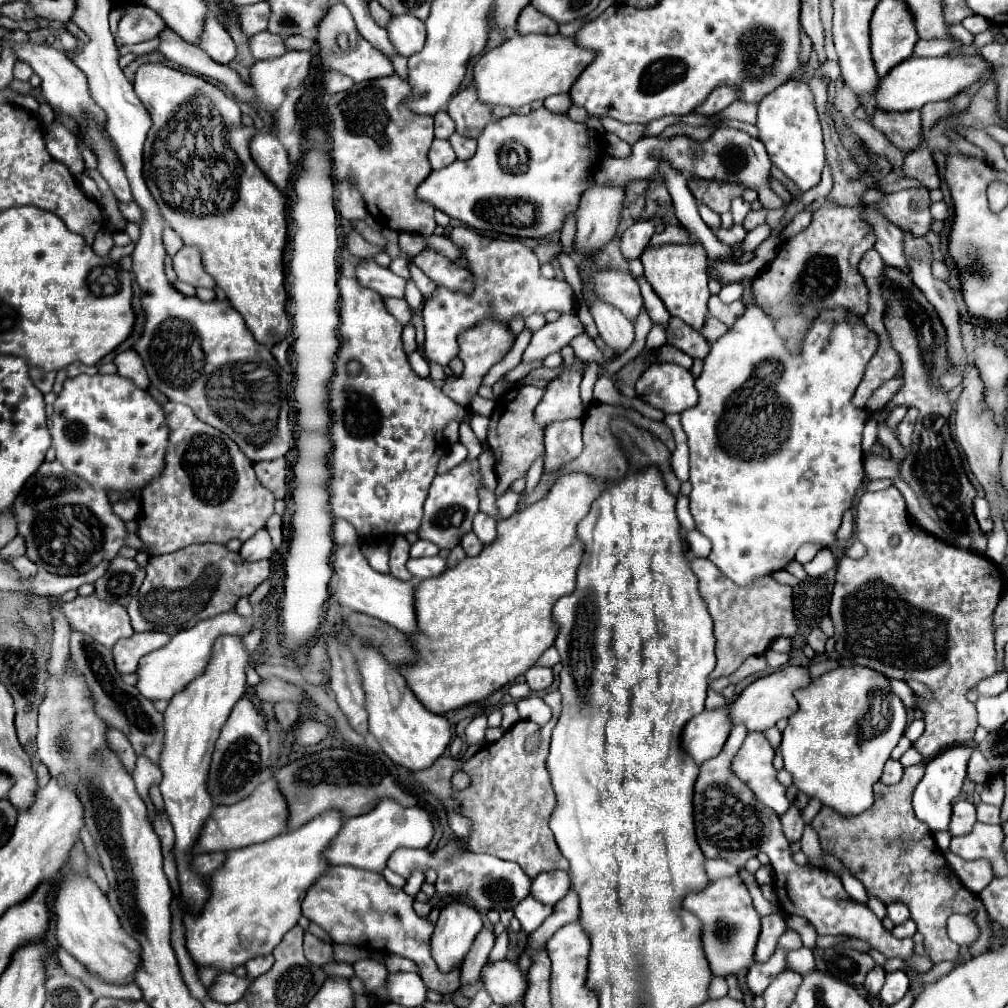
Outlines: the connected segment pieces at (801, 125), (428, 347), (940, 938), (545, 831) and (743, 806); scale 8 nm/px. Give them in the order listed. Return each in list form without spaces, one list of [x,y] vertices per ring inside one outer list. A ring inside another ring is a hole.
[[[805,81],[785,83],[779,91],[775,91],[775,95],[763,99],[763,103],[759,103],[757,129],[759,141],[765,145],[771,163],[781,169],[801,191],[809,191],[821,181],[821,169],[825,163],[823,133],[813,93]]]
[[[455,227],[449,239],[459,247],[461,259],[473,277],[473,291],[449,291],[437,287],[431,299],[425,303],[425,353],[431,361],[447,367],[447,363],[457,357],[457,335],[475,327],[483,319],[509,323],[515,317],[529,317],[533,313],[557,311],[561,315],[577,313],[577,301],[573,289],[565,281],[547,279],[541,275],[541,265],[537,255],[517,239],[493,239],[477,233],[469,227]]]
[[[919,763],[915,767],[907,767],[903,779],[897,785],[885,785],[881,781],[875,783],[875,805],[871,809],[867,809],[863,815],[847,819],[847,817],[835,815],[835,811],[831,811],[829,807],[823,807],[819,811],[819,815],[811,821],[811,827],[817,831],[823,851],[837,857],[843,863],[843,867],[847,867],[865,885],[869,895],[881,899],[885,905],[889,905],[893,901],[901,901],[909,907],[911,919],[915,921],[917,931],[923,935],[923,945],[925,945],[927,955],[931,957],[933,963],[941,963],[941,961],[949,961],[949,959],[959,957],[959,945],[953,943],[947,935],[949,915],[953,915],[953,913],[971,915],[973,921],[977,923],[979,937],[977,937],[977,941],[973,941],[969,945],[971,955],[981,955],[989,949],[987,945],[991,941],[991,931],[989,931],[989,925],[987,925],[987,911],[985,911],[981,899],[975,893],[967,891],[963,887],[963,883],[959,881],[959,877],[955,879],[951,867],[947,867],[947,861],[945,861],[941,849],[935,845],[931,829],[925,823],[921,823],[913,813],[911,795],[915,791],[917,783],[923,779],[924,772],[925,763]]]
[[[559,691],[547,693],[543,701],[553,711],[553,717],[547,725],[539,727],[533,721],[519,721],[499,741],[485,745],[469,761],[461,763],[453,757],[439,757],[429,769],[415,773],[415,779],[421,781],[425,789],[433,791],[441,799],[447,811],[457,811],[471,819],[471,837],[467,843],[473,853],[491,853],[505,861],[515,861],[523,867],[523,871],[531,879],[535,879],[543,871],[569,869],[567,859],[563,859],[549,829],[551,811],[555,809],[555,793],[551,791],[551,781],[545,767],[549,755],[551,731],[561,715],[561,693]],[[535,731],[541,733],[543,741],[535,753],[527,753],[523,747],[525,739]],[[457,769],[463,769],[471,777],[469,787],[463,791],[451,789],[451,775]],[[473,775],[475,775],[475,801],[473,801]]]
[[[735,725],[723,751],[705,761],[701,765],[699,779],[695,783],[695,827],[697,827],[697,839],[707,859],[727,859],[735,867],[743,867],[745,861],[757,853],[767,853],[771,859],[771,867],[775,871],[774,888],[779,900],[779,907],[785,913],[805,917],[819,935],[847,935],[857,937],[867,943],[871,943],[875,949],[879,949],[887,957],[901,957],[909,963],[907,975],[917,973],[911,955],[913,955],[913,939],[895,939],[875,917],[875,913],[857,901],[853,901],[843,885],[841,879],[833,873],[815,869],[815,867],[799,867],[791,859],[789,841],[785,839],[781,831],[779,817],[769,809],[763,807],[755,795],[749,791],[747,785],[739,783],[735,775],[731,775],[731,759],[739,751],[743,739],[747,737],[747,727]]]

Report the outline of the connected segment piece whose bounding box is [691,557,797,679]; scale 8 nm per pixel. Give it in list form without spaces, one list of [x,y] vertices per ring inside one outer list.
[[[693,557],[691,569],[699,579],[699,593],[703,595],[707,611],[713,619],[717,667],[711,671],[709,679],[731,675],[747,657],[763,655],[775,637],[795,635],[797,627],[791,607],[791,587],[781,585],[771,577],[759,577],[755,583],[741,587],[731,583],[731,579],[727,579],[709,559],[699,557]]]

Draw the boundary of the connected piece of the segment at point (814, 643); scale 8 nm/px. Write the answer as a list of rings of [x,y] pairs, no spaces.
[[[813,629],[807,637],[807,643],[817,651],[817,653],[825,653],[825,641],[827,641],[827,635],[821,631],[821,629]]]

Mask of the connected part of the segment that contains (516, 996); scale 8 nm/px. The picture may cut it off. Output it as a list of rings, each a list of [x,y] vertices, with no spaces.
[[[509,959],[485,963],[481,969],[481,981],[493,1003],[501,1007],[521,1001],[527,989],[527,979]]]

